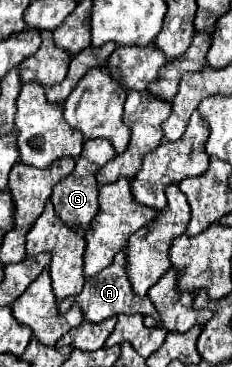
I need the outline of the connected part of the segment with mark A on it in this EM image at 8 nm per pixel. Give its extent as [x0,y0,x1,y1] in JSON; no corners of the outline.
[58,251,158,323]

